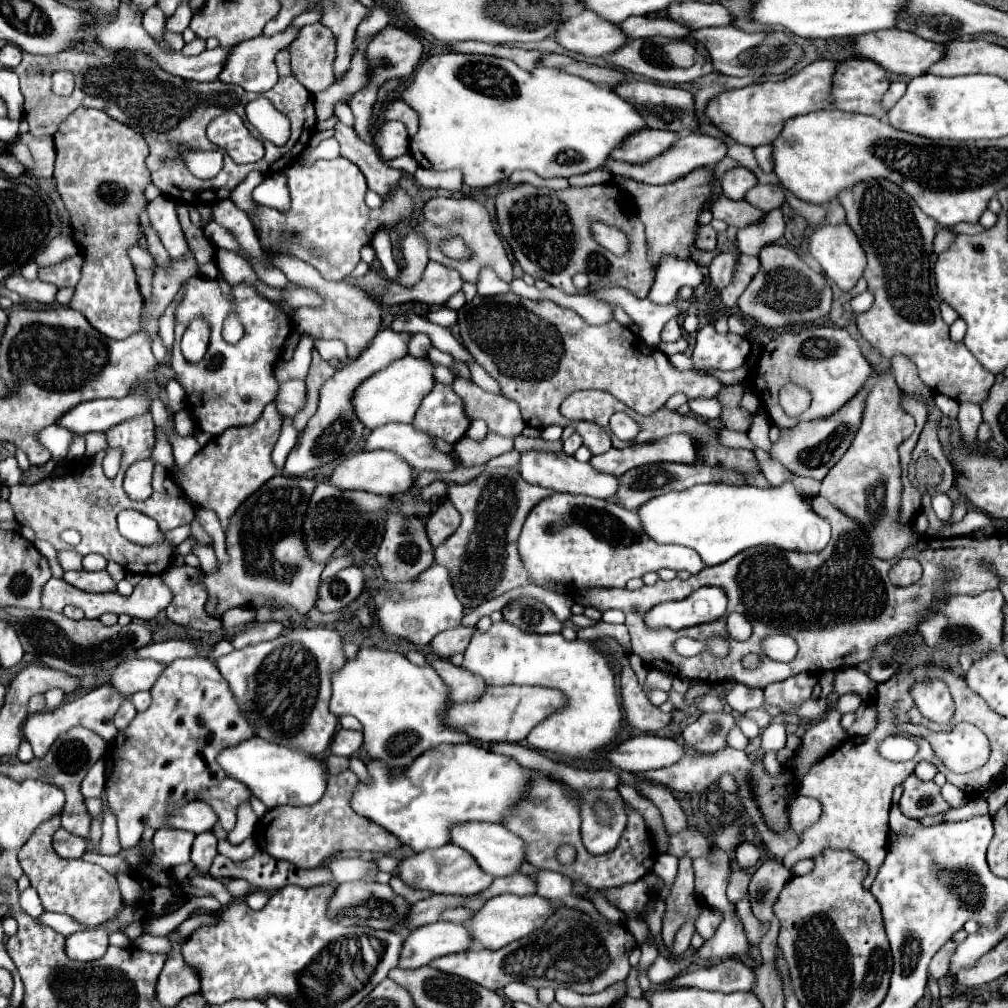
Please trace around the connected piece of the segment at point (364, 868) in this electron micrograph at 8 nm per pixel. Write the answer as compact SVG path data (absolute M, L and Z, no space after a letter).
M335 857L327 865L335 877L335 883L375 879L375 875L379 873L375 861L365 861L361 857Z

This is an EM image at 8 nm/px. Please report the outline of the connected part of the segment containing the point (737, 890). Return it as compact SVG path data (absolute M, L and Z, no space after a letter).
M744 871L732 872L727 887L727 897L732 903L736 903L747 894L750 880L751 876Z

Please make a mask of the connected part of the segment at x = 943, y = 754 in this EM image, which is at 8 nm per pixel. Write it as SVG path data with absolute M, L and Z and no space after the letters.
M896 723L897 728L909 735L923 735L931 741L943 763L955 773L967 773L987 763L991 747L989 739L969 723L957 723L949 733L931 733L922 725Z

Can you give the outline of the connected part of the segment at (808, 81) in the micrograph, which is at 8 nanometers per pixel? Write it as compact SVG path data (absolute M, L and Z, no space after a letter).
M821 59L783 81L753 83L743 89L725 91L709 103L707 115L717 127L721 127L729 137L733 137L743 145L749 145L749 147L769 145L773 139L777 139L777 133L783 131L783 125L787 119L831 107L833 103L831 83L833 83L833 73L837 65L839 63L835 61Z

